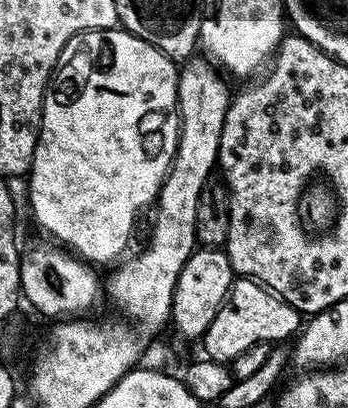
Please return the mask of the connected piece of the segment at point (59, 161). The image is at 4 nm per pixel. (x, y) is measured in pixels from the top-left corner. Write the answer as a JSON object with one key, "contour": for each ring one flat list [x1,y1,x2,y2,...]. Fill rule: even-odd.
{"contour":[[123,27,115,29,95,29,74,35,66,47,62,47,62,55,56,64,56,70,48,80,48,90,44,93,44,114,40,120,40,138,32,156,32,167,26,174,28,181,28,205,32,208,32,217,36,225,44,233,49,233,53,242,59,243,63,248,73,252,82,261,93,266,111,266,125,256,124,248,132,237,132,228,136,225,136,216,144,208,151,206,160,195,160,188,166,175,172,169,172,160,178,147,180,138,180,110,176,107,178,87,177,62,169,59,162,51,158,51,150,43,138,39,133,33]]}

